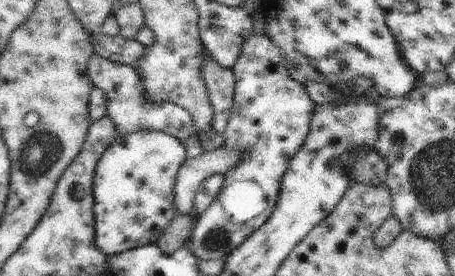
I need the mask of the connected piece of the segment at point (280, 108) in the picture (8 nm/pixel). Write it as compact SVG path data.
M251 33L247 40L244 40L239 58L235 61L232 66L232 71L234 72L234 77L236 80L236 85L234 88L234 101L231 109L231 114L224 130L225 142L223 147L236 148L237 151L247 151L248 158L245 159L239 167L231 169L229 172L225 173L225 180L221 189L221 192L217 195L217 198L209 205L209 208L205 212L202 212L196 218L194 229L192 230L191 237L189 238L187 246L189 250L195 254L199 260L219 260L219 258L225 259L231 254L247 237L251 236L256 230L259 230L263 224L270 219L273 214L275 207L278 203L278 198L280 195L280 190L282 187L282 178L284 172L289 166L292 156L301 148L304 140L307 138L308 132L310 131L310 124L312 121L313 111L315 110L315 104L311 100L309 93L305 86L300 82L293 80L291 78L290 72L286 67L286 56L284 52L271 40L265 33L262 35L259 33Z

